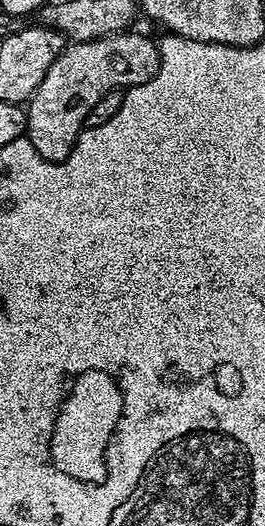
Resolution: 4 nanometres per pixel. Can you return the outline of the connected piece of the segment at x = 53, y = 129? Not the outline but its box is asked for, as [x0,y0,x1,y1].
[25,30,161,163]

